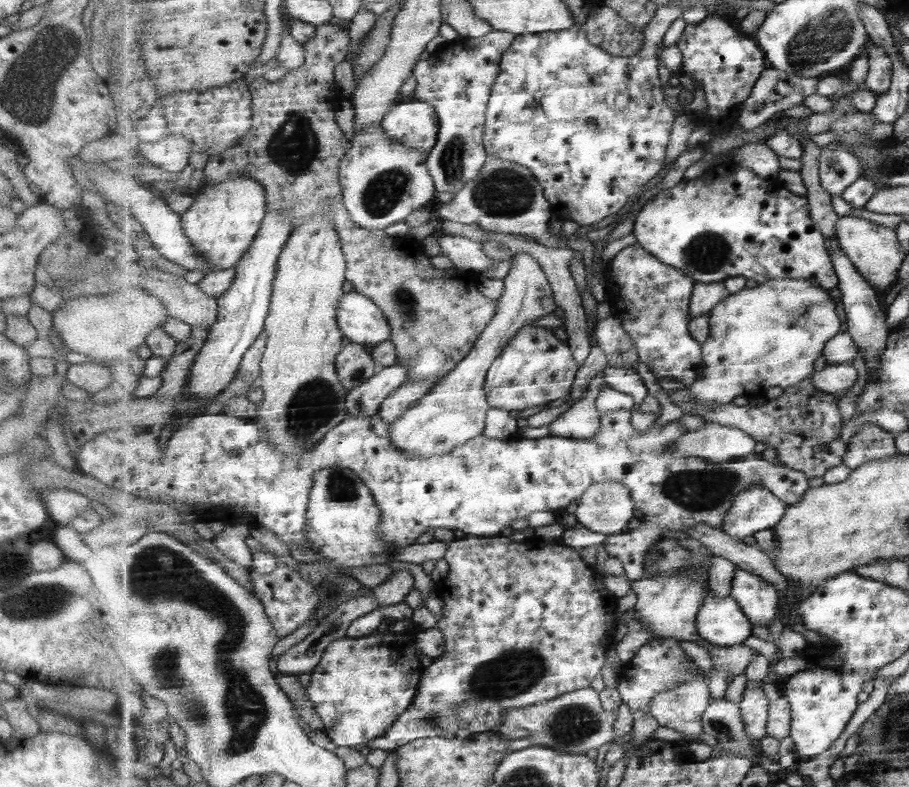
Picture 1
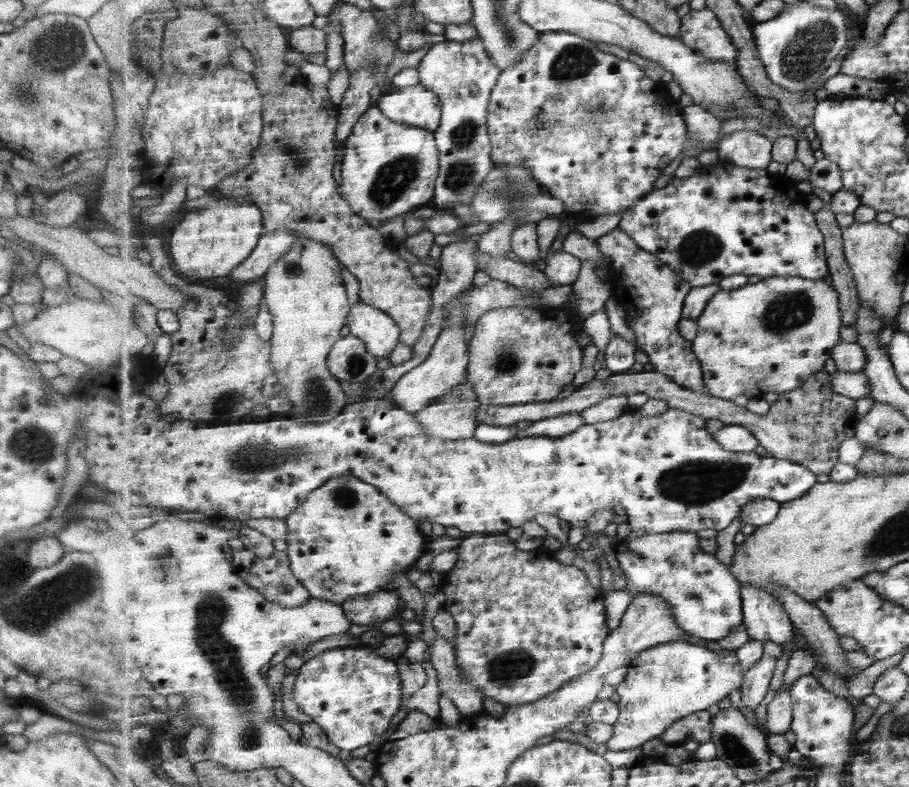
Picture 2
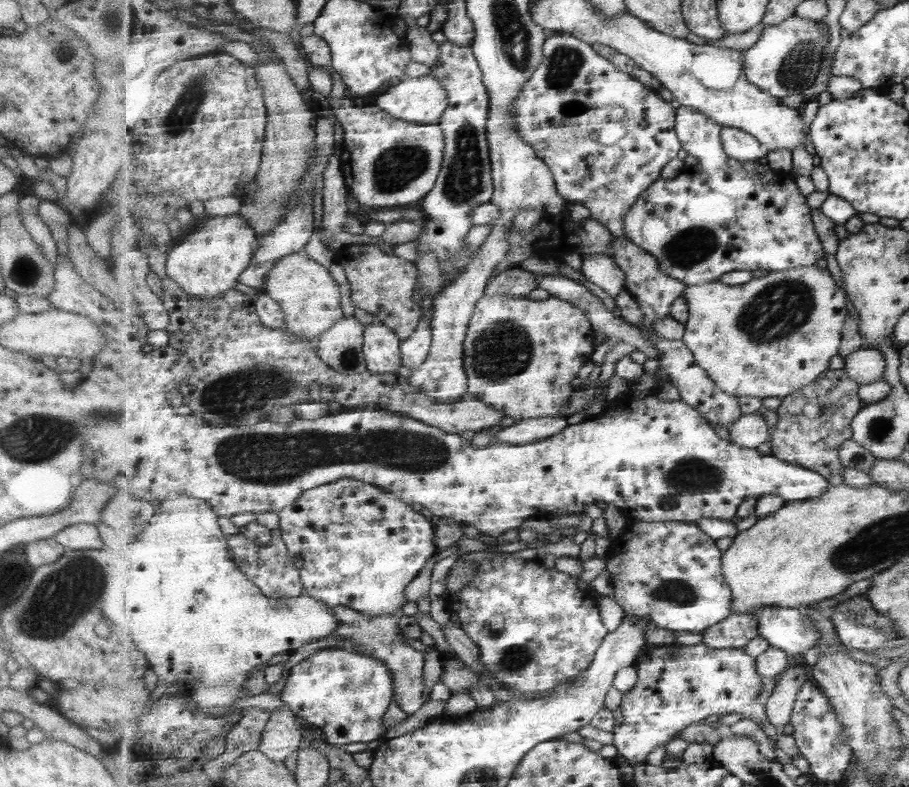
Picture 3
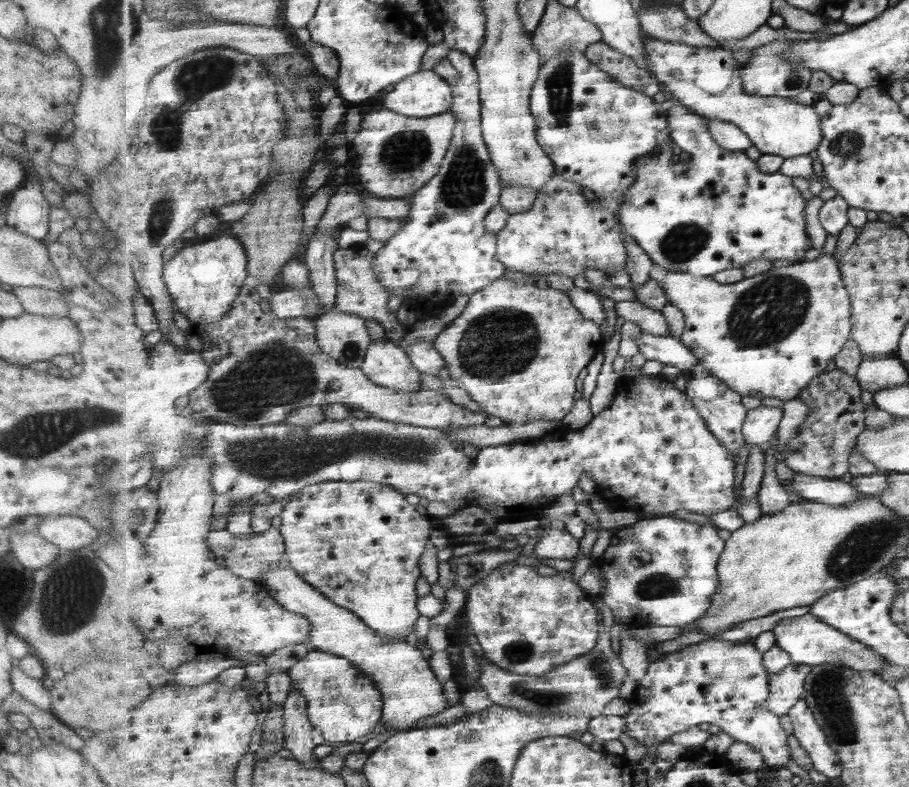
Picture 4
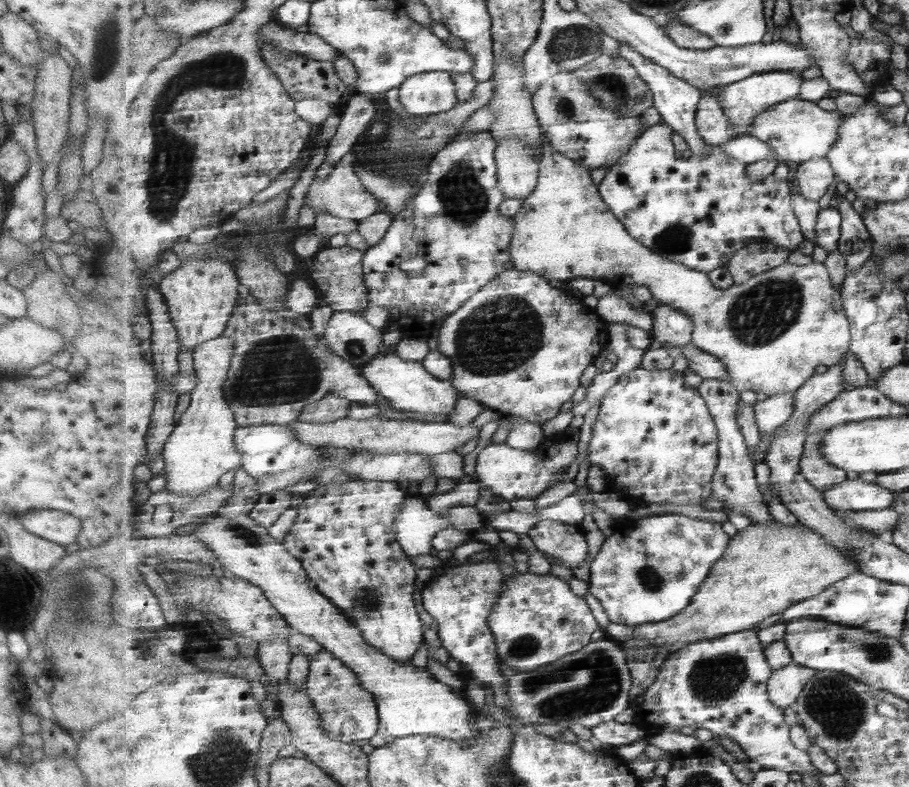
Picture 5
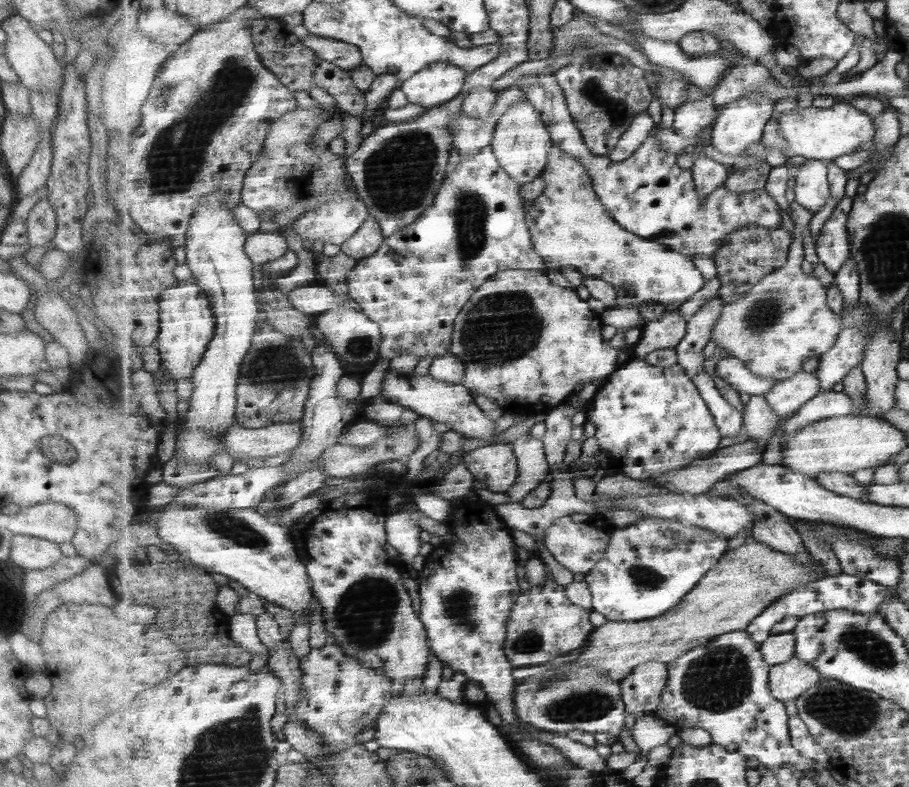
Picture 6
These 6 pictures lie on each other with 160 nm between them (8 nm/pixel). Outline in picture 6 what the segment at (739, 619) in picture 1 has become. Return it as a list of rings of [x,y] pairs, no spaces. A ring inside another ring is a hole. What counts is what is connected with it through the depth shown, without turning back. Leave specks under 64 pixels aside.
[[[664,518],[639,519],[632,525],[616,529],[605,556],[596,564],[596,568],[585,576],[593,596],[593,611],[600,612],[609,621],[641,622],[660,617],[679,606],[700,580],[719,564],[727,552],[727,538],[700,526]]]

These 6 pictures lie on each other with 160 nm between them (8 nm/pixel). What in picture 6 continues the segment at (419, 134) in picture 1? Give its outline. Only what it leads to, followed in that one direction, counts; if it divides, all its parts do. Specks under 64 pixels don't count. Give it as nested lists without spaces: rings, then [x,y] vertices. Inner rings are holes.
[[[451,61],[432,62],[427,68],[403,81],[400,90],[409,102],[425,109],[453,100],[462,93],[467,72]]]

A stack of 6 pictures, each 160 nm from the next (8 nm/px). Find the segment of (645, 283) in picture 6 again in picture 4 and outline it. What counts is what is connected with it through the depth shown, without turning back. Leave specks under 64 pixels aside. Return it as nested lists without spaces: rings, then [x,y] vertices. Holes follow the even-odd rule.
[[[557,173],[538,192],[533,208],[512,214],[498,235],[498,258],[506,270],[527,274],[583,276],[587,268],[605,273],[626,270],[628,248],[624,226],[596,198],[587,200],[583,187]],[[821,254],[818,259],[811,261],[803,260],[782,267],[773,267],[768,272],[730,285],[717,282],[714,277],[696,277],[689,273],[680,273],[669,269],[666,270],[665,276],[658,282],[667,290],[669,302],[677,306],[686,318],[685,333],[680,337],[681,342],[695,354],[695,358],[699,358],[700,364],[709,374],[717,378],[721,383],[725,382],[727,386],[739,392],[743,397],[750,396],[759,399],[773,397],[784,402],[798,398],[815,378],[825,372],[825,368],[831,362],[836,361],[836,357],[844,350],[844,347],[853,340],[852,298],[848,287],[844,283],[840,263],[834,254]]]

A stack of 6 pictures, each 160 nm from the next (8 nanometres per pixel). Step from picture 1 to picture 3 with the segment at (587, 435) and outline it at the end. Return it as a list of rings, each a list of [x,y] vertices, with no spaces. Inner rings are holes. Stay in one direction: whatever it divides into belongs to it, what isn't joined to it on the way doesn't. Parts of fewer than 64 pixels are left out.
[[[547,416],[516,421],[494,434],[497,443],[510,445],[531,444],[554,437],[569,426],[569,420],[563,416]]]

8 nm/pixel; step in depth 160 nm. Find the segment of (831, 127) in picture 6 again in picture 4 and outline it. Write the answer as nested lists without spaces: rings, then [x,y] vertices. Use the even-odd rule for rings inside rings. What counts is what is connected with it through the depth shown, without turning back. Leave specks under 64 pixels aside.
[[[644,37],[644,45],[648,50],[648,61],[650,67],[652,68],[653,74],[655,74],[655,78],[659,80],[661,83],[665,83],[670,91],[680,100],[683,106],[688,107],[693,110],[697,115],[709,119],[709,120],[721,120],[721,122],[729,122],[729,124],[735,124],[739,127],[749,138],[752,140],[752,144],[755,145],[763,155],[777,155],[783,158],[795,158],[797,156],[807,156],[807,154],[811,154],[811,152],[815,152],[820,147],[820,144],[823,142],[824,130],[821,129],[820,126],[820,117],[817,114],[817,110],[813,107],[813,105],[804,105],[801,104],[797,100],[790,100],[783,97],[763,97],[757,96],[753,94],[749,94],[744,90],[744,81],[743,81],[743,70],[740,66],[740,63],[736,61],[736,58],[732,57],[732,51],[727,50],[727,48],[723,48],[718,46],[717,48],[709,48],[708,46],[689,46],[683,42],[663,42],[661,39],[655,39],[652,37]]]

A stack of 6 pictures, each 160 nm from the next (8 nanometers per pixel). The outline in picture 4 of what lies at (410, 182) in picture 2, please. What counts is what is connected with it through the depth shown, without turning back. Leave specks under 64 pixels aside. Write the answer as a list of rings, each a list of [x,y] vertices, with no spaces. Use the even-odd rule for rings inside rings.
[[[387,108],[367,113],[360,121],[358,135],[349,145],[349,161],[358,166],[356,185],[360,190],[381,198],[403,199],[404,196],[412,196],[440,171],[445,155],[452,145],[456,127],[457,117],[451,110],[429,118],[409,118]]]

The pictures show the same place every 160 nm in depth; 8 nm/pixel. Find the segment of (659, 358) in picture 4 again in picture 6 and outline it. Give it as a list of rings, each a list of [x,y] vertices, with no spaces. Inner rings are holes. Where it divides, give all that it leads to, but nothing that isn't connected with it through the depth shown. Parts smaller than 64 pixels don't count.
[[[726,356],[716,364],[716,376],[721,376],[724,382],[727,382],[739,393],[746,393],[753,396],[766,397],[775,387],[775,380],[767,380],[757,376],[753,371],[747,368],[746,362],[742,362],[735,356]]]

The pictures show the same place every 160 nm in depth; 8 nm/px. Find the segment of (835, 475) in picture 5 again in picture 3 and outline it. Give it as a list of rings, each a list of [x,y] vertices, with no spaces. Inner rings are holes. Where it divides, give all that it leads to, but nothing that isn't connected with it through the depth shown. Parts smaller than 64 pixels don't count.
[[[827,370],[816,382],[782,400],[782,404],[777,409],[780,416],[779,424],[775,428],[771,427],[770,431],[771,454],[785,463],[817,471],[825,478],[833,474],[843,476],[846,467],[841,462],[841,448],[844,442],[854,438],[853,419],[864,408],[866,407],[863,407],[859,395],[859,384],[849,378],[848,371]]]

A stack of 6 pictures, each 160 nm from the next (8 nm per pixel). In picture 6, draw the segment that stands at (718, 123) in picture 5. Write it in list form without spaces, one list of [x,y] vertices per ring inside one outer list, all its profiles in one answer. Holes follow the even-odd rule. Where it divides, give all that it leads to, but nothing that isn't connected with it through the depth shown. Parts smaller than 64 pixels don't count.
[[[711,95],[696,100],[686,102],[676,108],[674,114],[674,125],[676,131],[691,139],[703,132],[707,126],[711,126],[719,117],[719,112]]]

